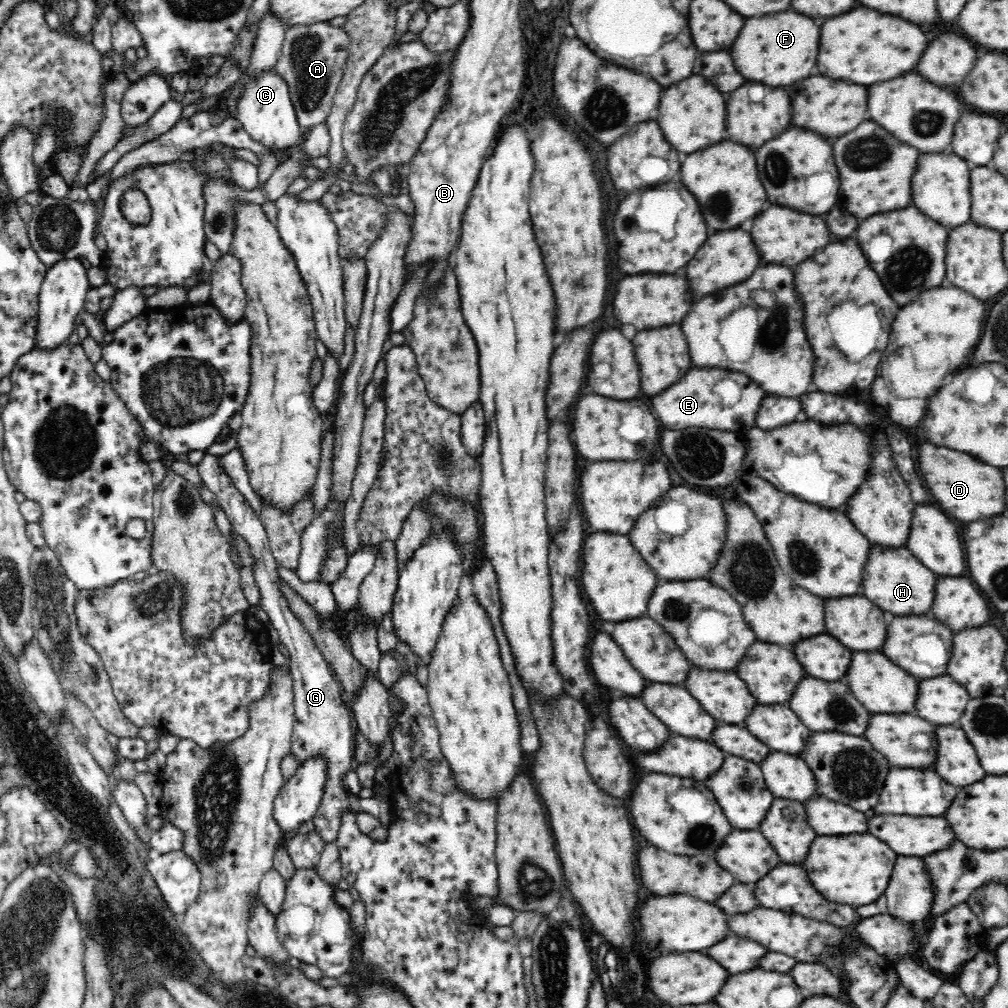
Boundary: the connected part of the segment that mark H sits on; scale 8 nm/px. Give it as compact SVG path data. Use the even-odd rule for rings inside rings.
M874 546L870 552L870 564L866 564L866 580L864 580L864 594L874 600L882 610L888 610L896 616L920 616L926 614L934 604L938 576L930 572L918 558L914 558L908 548L882 548Z

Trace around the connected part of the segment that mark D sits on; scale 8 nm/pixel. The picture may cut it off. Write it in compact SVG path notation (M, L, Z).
M924 444L920 448L918 462L932 496L954 518L962 522L974 522L992 518L1006 510L1006 486L1000 468L978 462L966 452L938 448L934 444Z

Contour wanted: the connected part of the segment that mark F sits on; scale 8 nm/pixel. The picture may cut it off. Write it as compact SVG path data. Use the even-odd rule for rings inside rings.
M796 10L766 14L760 18L748 18L742 32L738 34L738 40L732 44L732 56L736 68L746 78L770 86L786 86L796 80L808 78L812 76L818 64L820 30L822 26L816 24L816 20Z

